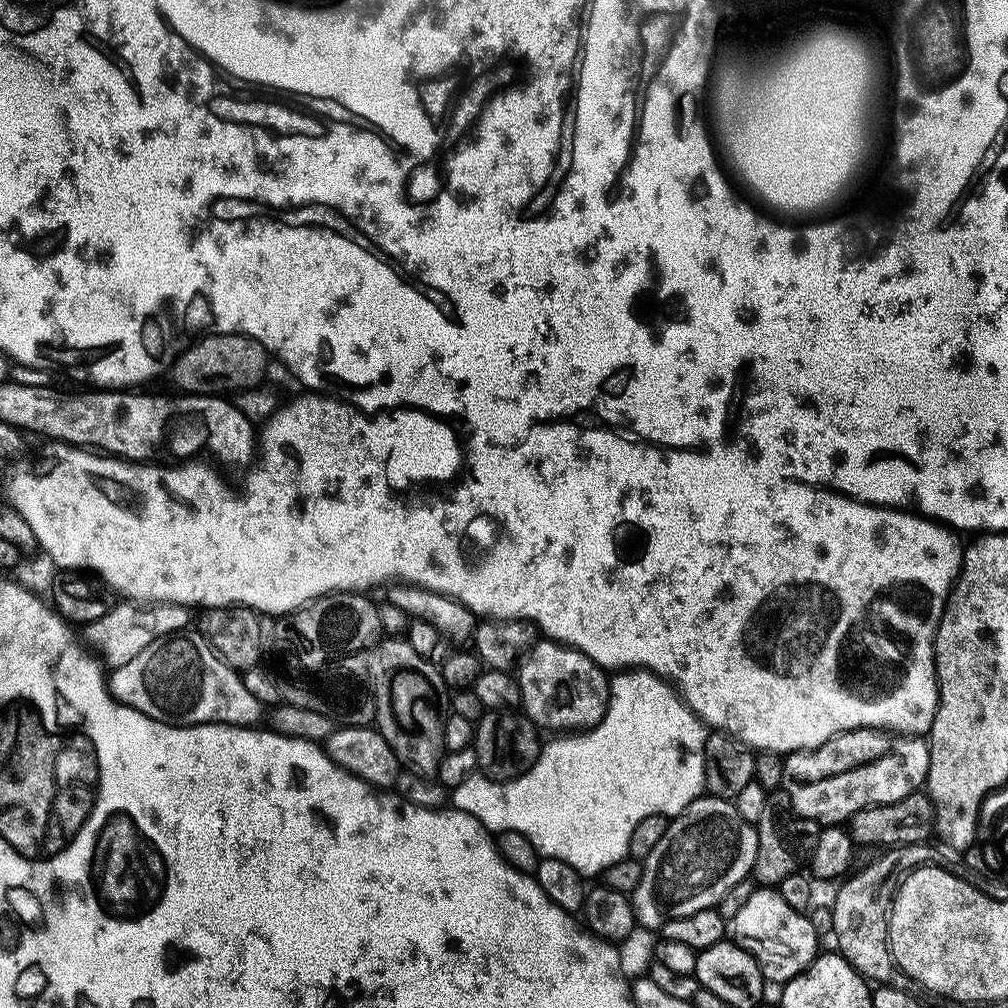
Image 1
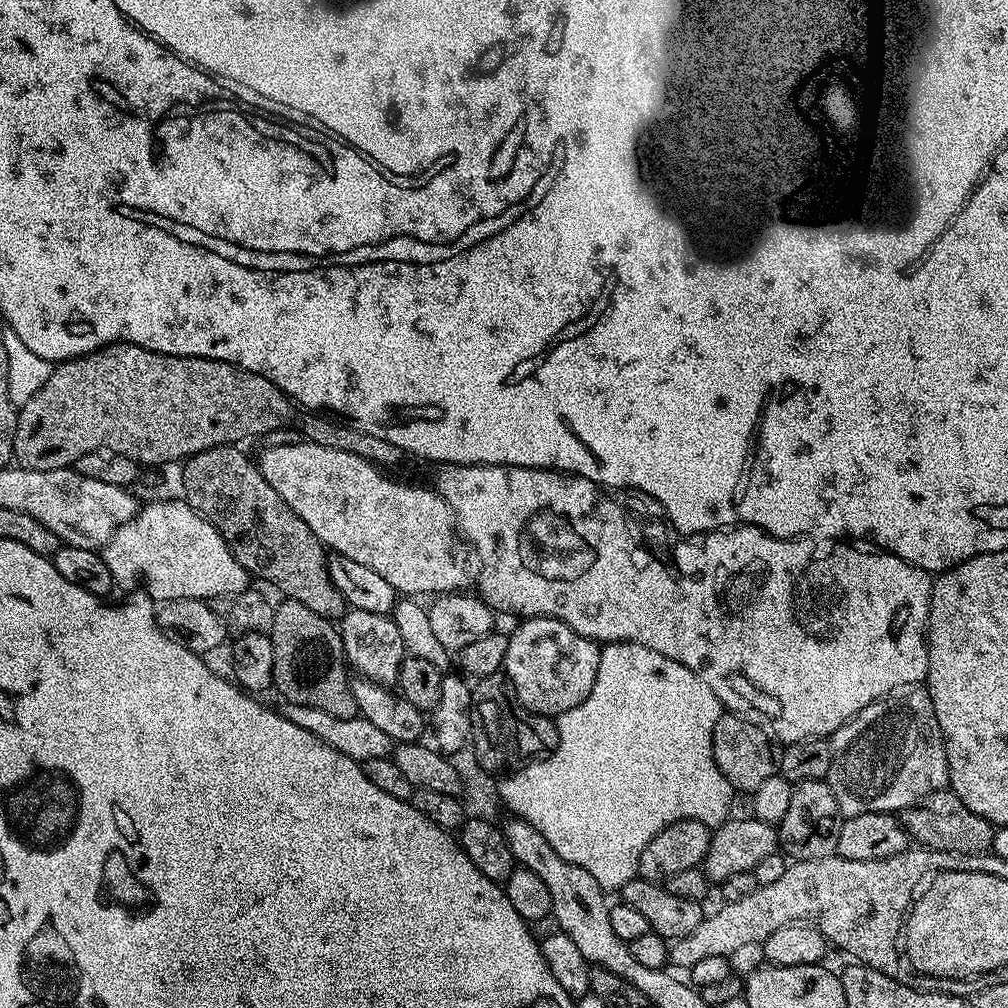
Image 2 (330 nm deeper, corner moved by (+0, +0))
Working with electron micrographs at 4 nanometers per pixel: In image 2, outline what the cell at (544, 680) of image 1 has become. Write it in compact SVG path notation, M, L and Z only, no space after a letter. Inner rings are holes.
M529 616L517 624L520 625L513 632L507 633L502 672L516 691L520 705L539 716L553 718L558 718L566 710L574 710L594 686L601 645L578 635L569 624L552 616Z

